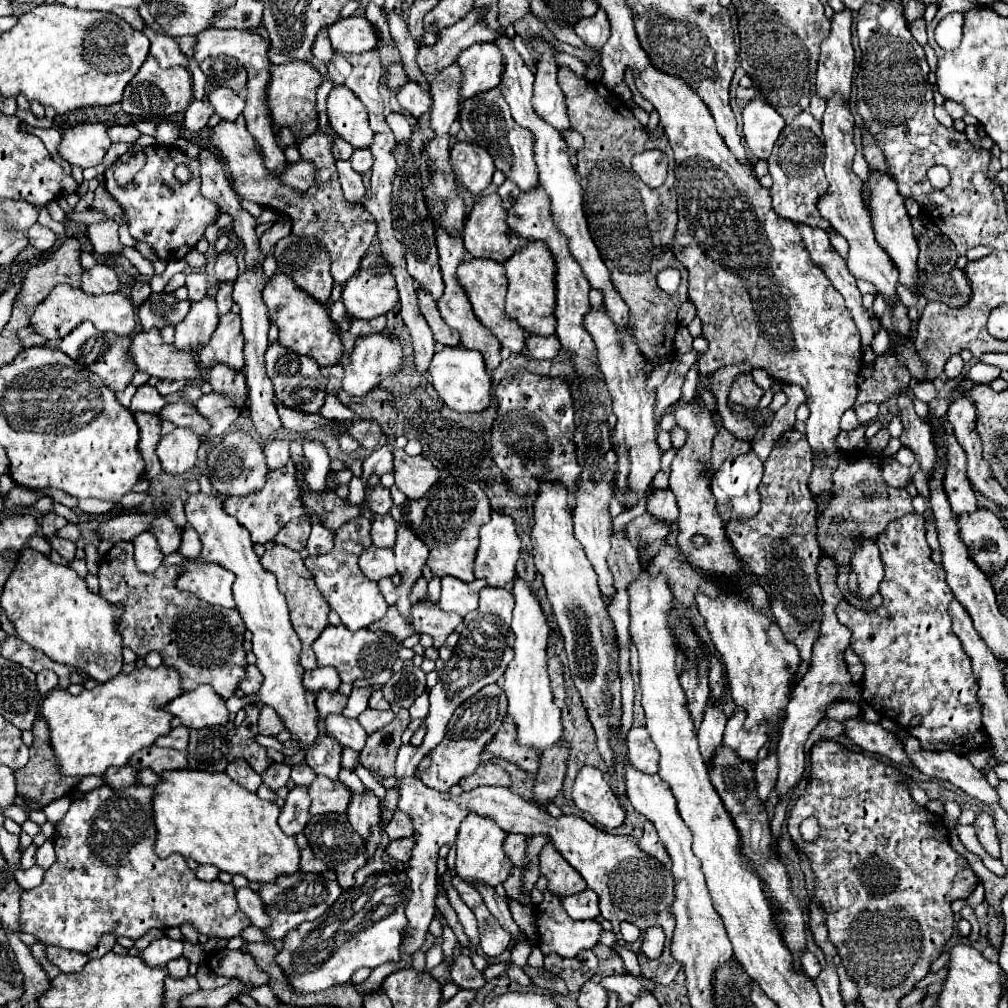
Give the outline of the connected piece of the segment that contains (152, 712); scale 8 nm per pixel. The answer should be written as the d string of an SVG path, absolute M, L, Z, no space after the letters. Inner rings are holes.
M142 666L130 674L118 674L116 678L108 680L106 684L98 684L92 690L82 690L78 696L72 696L66 690L52 690L50 696L42 704L42 718L48 720L50 726L50 742L54 754L60 762L60 772L66 776L90 776L90 774L104 774L110 766L124 766L134 752L148 748L156 742L156 738L166 736L172 730L172 714L164 710L164 706L184 694L182 680L176 668L172 666Z

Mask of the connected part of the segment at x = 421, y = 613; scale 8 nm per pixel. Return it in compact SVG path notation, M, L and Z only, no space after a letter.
M424 598L412 604L412 626L418 634L430 634L434 638L434 648L440 648L446 636L462 622L462 616L452 612L442 612L438 602Z

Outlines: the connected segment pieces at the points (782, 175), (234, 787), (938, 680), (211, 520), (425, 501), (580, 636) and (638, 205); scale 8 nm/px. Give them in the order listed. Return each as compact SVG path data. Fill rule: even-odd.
M800 112L780 134L770 158L770 176L774 180L772 192L772 208L774 212L790 220L794 224L806 224L812 228L822 228L826 232L832 230L830 222L824 220L816 208L818 200L828 192L828 180L824 176L824 136L820 122L814 120L810 112Z
M168 770L162 772L162 782L154 788L154 814L156 814L156 854L168 858L178 852L184 858L192 858L198 864L212 864L220 872L242 874L250 882L276 882L282 874L294 874L300 870L300 850L294 836L286 836L276 824L280 808L274 802L260 800L254 792L248 792L224 772L204 774L200 770Z
M906 514L890 522L878 536L878 546L886 572L878 588L882 606L874 612L862 612L848 600L836 606L838 620L852 632L850 648L864 664L862 698L918 738L924 750L934 746L936 752L944 748L968 756L968 752L986 746L988 738L976 698L978 680L972 674L970 656L952 632L948 602L954 594L948 590L942 566L930 560L932 550L924 540L924 518ZM912 716L920 716L922 724L912 728Z
M202 492L192 494L186 502L186 518L192 528L198 532L202 550L198 554L200 562L218 564L236 574L234 582L234 600L238 612L252 636L252 652L256 654L256 666L264 676L264 684L260 688L258 702L272 706L280 716L284 728L290 732L290 738L298 742L300 750L306 750L316 742L318 734L318 710L316 710L316 694L302 686L304 668L300 666L300 638L292 630L288 606L284 596L276 586L276 578L268 574L260 566L260 560L252 548L250 534L222 510L222 500L218 496L206 496Z
M446 478L440 486L420 500L406 500L404 522L412 524L416 534L424 538L430 548L428 566L434 576L456 576L462 582L474 582L474 558L478 552L478 530L490 520L492 508L484 490L476 482L466 482L462 478Z
M540 482L540 492L534 500L534 520L536 520L532 528L534 564L544 578L548 600L558 620L558 628L564 636L564 648L568 654L574 686L578 688L582 702L588 710L590 722L596 730L598 750L606 760L606 764L610 766L608 774L612 774L614 766L608 740L622 718L618 650L614 638L616 630L602 602L596 572L588 562L582 544L574 538L572 510L568 506L568 490L560 482Z
M560 66L558 84L566 98L570 126L584 136L584 148L576 152L576 170L584 192L584 212L590 234L610 270L616 292L630 308L632 334L636 336L646 360L656 368L676 356L676 312L688 300L688 270L670 250L664 250L664 246L672 244L672 234L678 222L672 178L672 148L666 136L650 138L650 132L632 116L624 100L616 92L608 90L602 82L582 80L570 68ZM646 150L660 150L670 158L670 180L666 180L662 188L646 186L630 168L630 158ZM670 266L676 266L682 272L680 288L674 294L662 292L656 284L656 274Z

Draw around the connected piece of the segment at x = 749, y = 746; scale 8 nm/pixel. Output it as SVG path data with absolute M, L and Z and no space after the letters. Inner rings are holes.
M736 708L736 712L728 718L728 724L724 730L724 744L732 746L732 750L736 750L736 754L742 760L756 762L758 750L762 746L766 746L766 742L768 742L768 728L762 722L750 730L746 730L744 720L746 720L746 710Z

